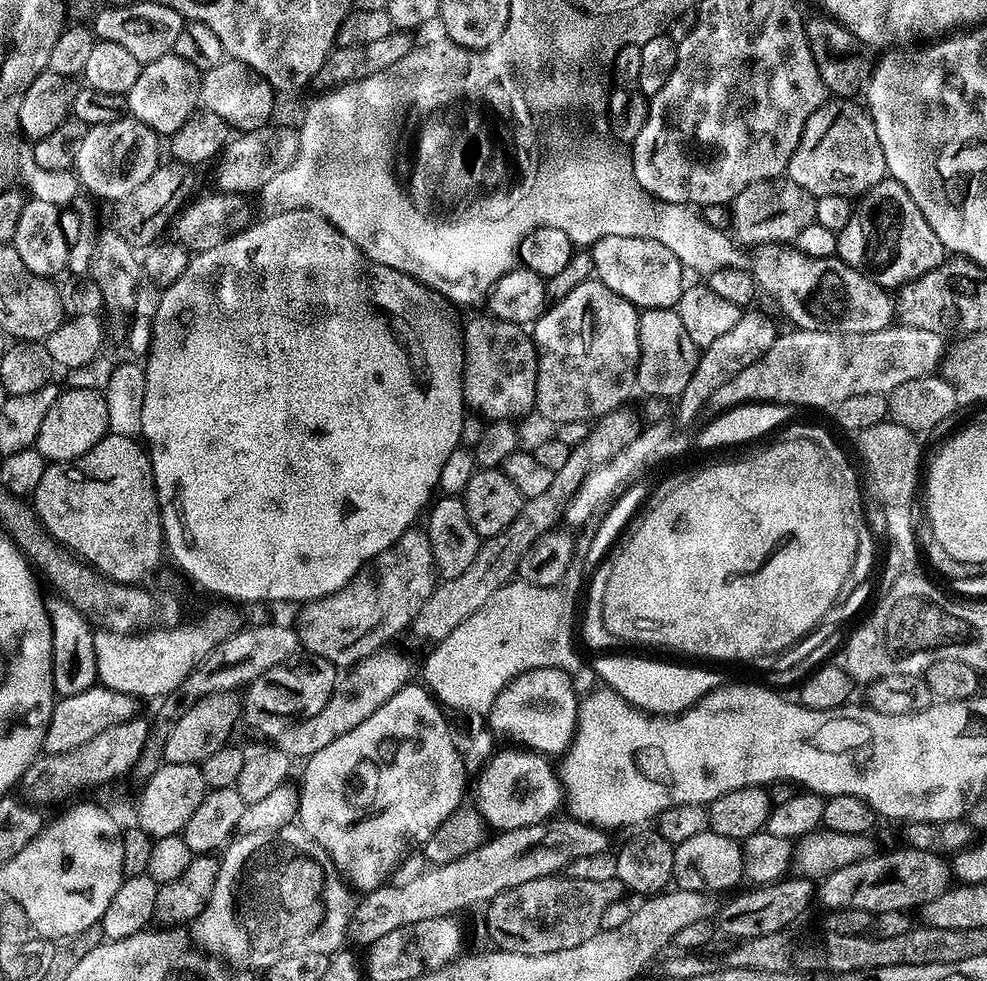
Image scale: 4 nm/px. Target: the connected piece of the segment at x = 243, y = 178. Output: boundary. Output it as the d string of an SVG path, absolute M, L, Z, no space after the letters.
M272 127L255 128L229 139L227 148L215 165L217 166L215 187L219 191L241 194L259 193L266 186L266 182L270 182L270 178L278 178L282 170L291 166L300 149L300 133L295 127Z

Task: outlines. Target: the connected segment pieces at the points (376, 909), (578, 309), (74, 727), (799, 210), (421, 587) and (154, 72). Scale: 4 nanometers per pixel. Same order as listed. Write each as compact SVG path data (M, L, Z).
M553 818L543 824L524 826L518 830L501 832L485 839L470 854L448 858L437 868L428 868L421 876L405 884L385 883L371 889L364 901L357 903L350 925L351 939L364 946L370 946L382 934L398 930L398 926L410 926L426 918L460 914L471 904L487 905L502 890L510 886L522 886L522 882L534 882L534 878L546 878L563 873L577 864L581 858L602 856L609 851L609 833L575 818L560 820Z
M595 278L574 285L556 305L546 307L530 332L536 346L535 411L553 420L556 426L579 420L595 422L601 416L617 411L628 396L624 379L633 375L640 357L639 321L640 312L635 306Z
M103 686L82 690L82 694L59 697L52 708L43 751L50 756L61 756L64 752L78 750L78 746L86 746L86 742L90 742L94 734L102 734L102 730L110 730L110 726L137 719L136 704L137 697Z
M777 178L774 180L759 180L742 194L738 194L730 205L732 211L731 235L737 245L755 246L757 244L786 244L795 241L806 226L815 221L814 206L816 197L810 195L802 186L798 186L793 180Z
M420 526L407 528L389 548L382 550L382 554L361 566L346 587L322 597L321 600L307 601L299 609L300 617L294 621L299 633L299 647L305 653L326 658L331 664L335 664L337 669L347 670L364 657L371 656L381 646L387 645L384 643L395 632L400 632L403 628L405 631L418 614L418 610L422 610L426 598L430 598L437 583L438 573L432 562L427 531Z
M169 54L150 61L140 69L139 80L126 93L128 110L135 119L155 130L161 138L170 138L197 111L200 99L201 69L186 58Z

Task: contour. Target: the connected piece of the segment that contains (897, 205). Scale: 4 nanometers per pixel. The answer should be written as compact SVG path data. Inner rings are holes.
M886 178L859 197L849 225L836 237L836 256L881 288L895 290L934 270L946 259L946 250L938 242L938 234L930 230L930 222L926 222L922 210L918 210L918 202L910 198L906 186Z

